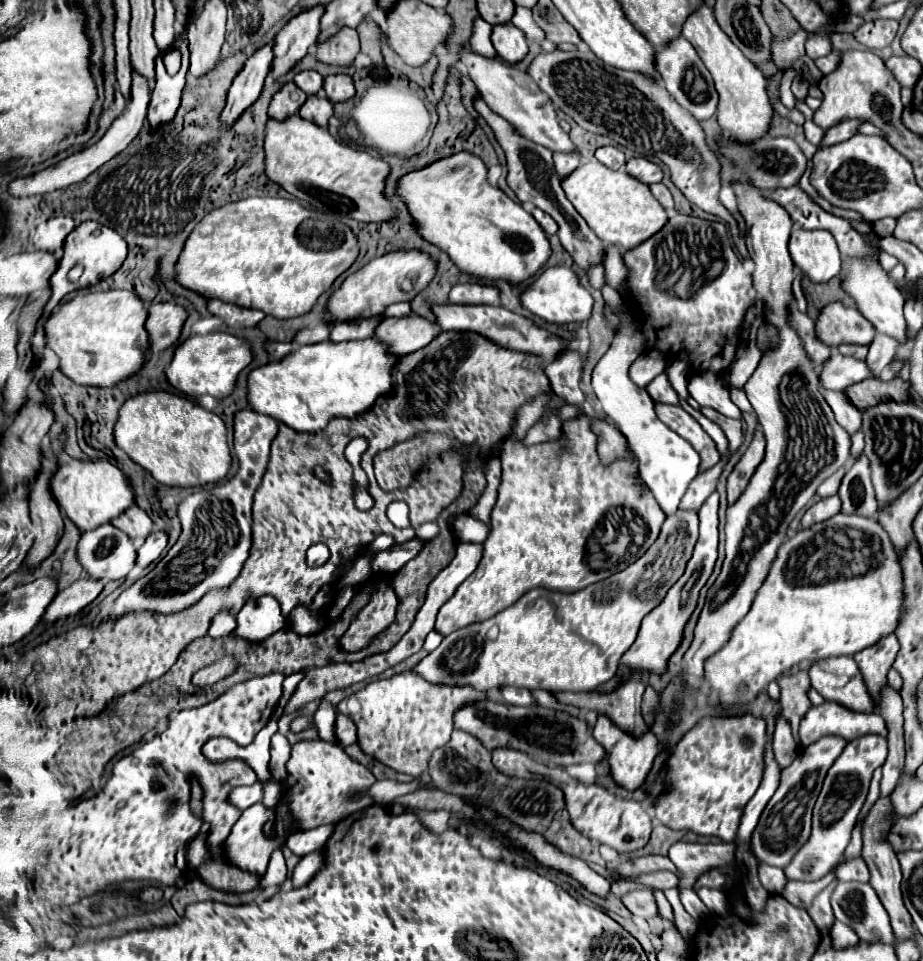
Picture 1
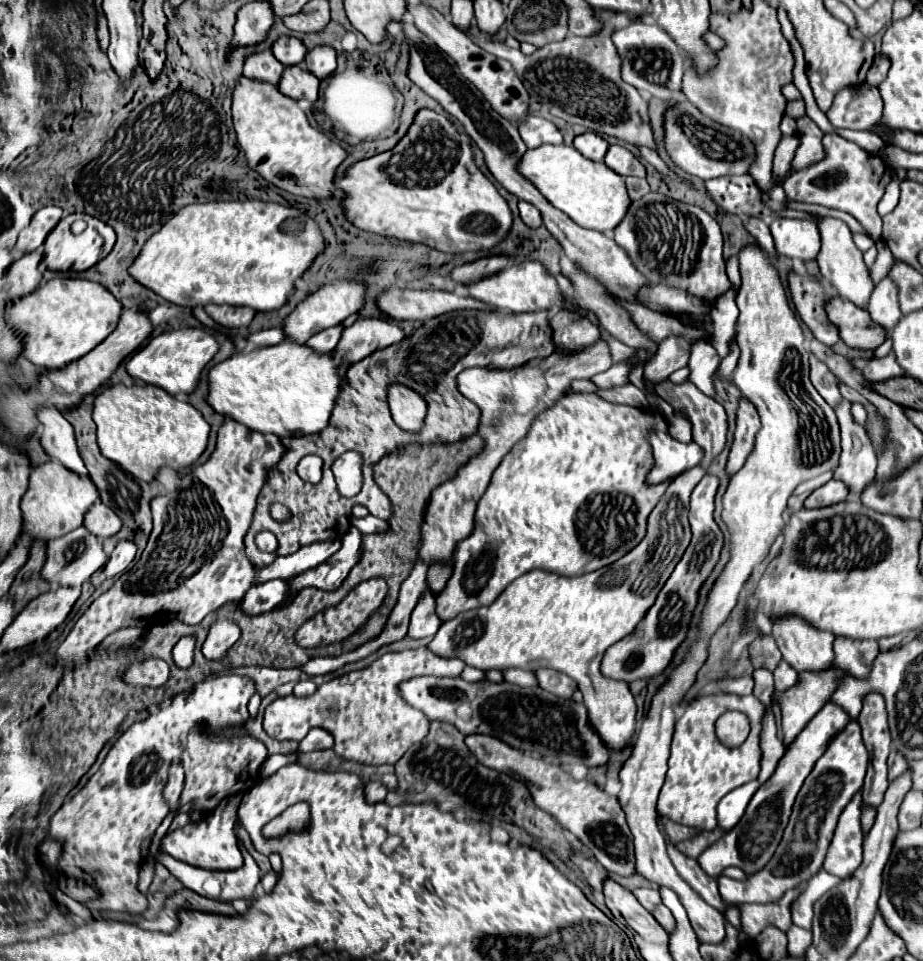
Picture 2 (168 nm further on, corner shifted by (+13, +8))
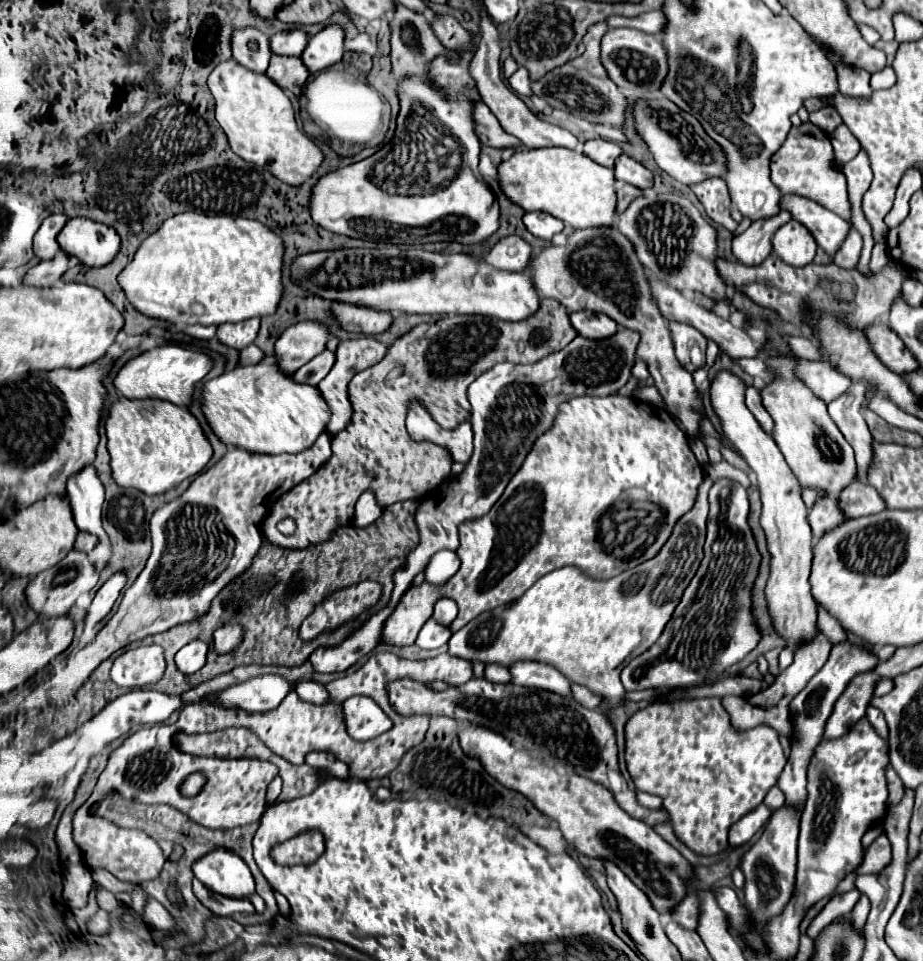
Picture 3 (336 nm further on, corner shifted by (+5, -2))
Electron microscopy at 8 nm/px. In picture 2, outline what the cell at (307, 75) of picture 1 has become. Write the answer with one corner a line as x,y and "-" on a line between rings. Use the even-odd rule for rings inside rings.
279,38
271,50
275,58
285,66
299,66
307,56
307,48
295,38

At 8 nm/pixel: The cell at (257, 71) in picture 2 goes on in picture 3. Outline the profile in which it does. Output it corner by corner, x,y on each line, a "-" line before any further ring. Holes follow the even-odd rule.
251,26
235,28
231,34
231,52
239,64
265,74
267,62
271,58
271,48
267,34
263,34
261,30

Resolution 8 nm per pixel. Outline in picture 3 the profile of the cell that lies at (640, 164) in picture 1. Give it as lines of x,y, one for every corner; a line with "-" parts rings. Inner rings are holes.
621,154
617,158
617,162
615,162
615,178
623,180
627,184
639,186
641,190
653,186
653,174
651,174
651,170
647,170
643,164
639,164
637,160
629,158
627,154

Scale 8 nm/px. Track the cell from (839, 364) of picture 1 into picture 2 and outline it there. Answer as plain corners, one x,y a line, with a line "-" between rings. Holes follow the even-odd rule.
889,354
885,358
851,358
849,362
869,382
881,382
881,380
889,380
889,378
903,376
903,370
895,362
895,356
893,354

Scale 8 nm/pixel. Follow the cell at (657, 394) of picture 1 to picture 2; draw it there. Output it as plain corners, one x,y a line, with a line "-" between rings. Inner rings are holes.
667,338
663,344
657,346
655,356
651,356
643,364
643,378
657,386
659,382
667,380
667,376
683,366
687,366
689,358
689,344
685,338

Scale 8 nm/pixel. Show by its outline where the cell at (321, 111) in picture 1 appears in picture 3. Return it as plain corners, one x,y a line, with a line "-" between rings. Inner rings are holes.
271,54
267,76
281,88
291,90
295,96
301,94
303,84
309,78
307,66
303,66
299,56
279,56

